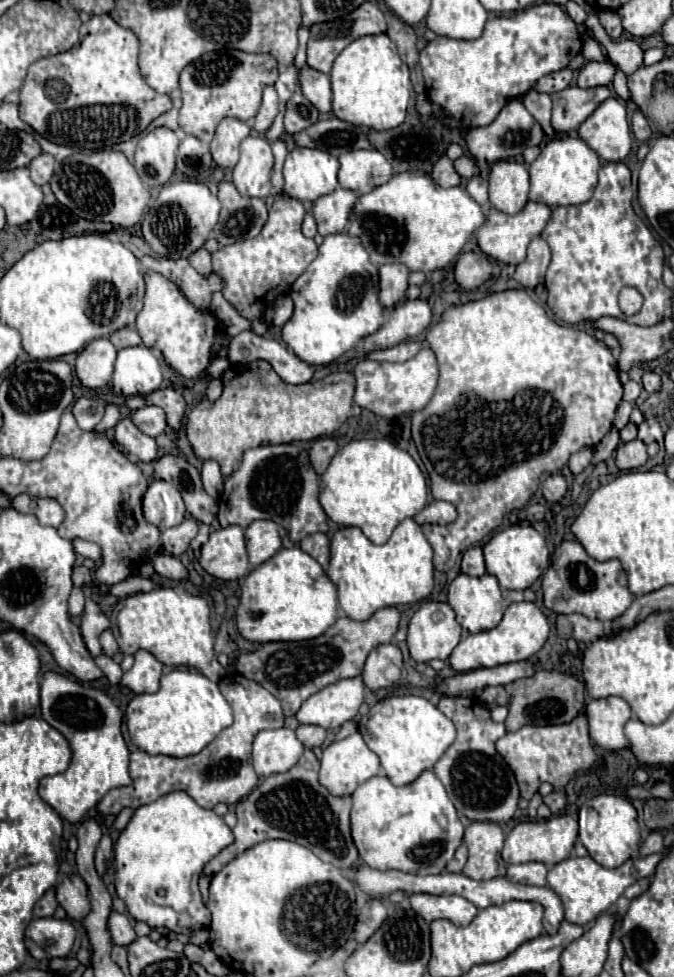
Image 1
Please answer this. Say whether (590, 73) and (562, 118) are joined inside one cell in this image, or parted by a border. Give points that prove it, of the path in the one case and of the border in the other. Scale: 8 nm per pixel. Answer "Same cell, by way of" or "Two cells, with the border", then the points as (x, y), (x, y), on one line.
Two cells, with the border (574, 83), (579, 88), (584, 89), (594, 88), (597, 86), (611, 86)

